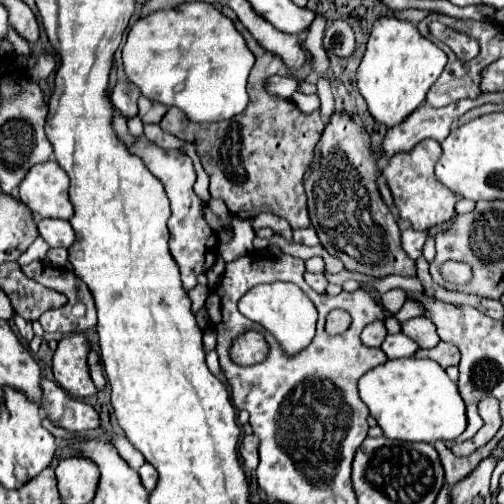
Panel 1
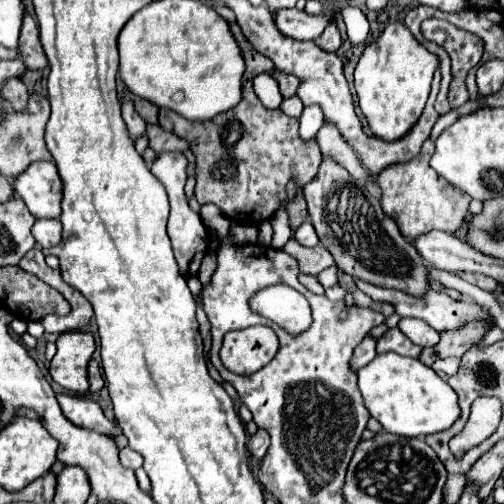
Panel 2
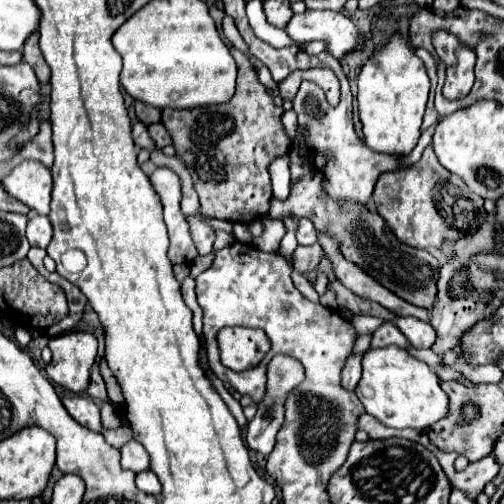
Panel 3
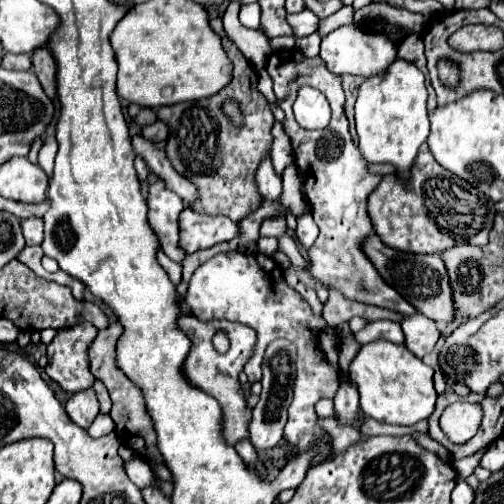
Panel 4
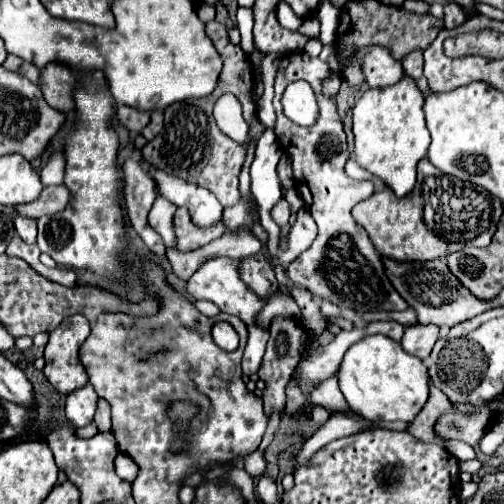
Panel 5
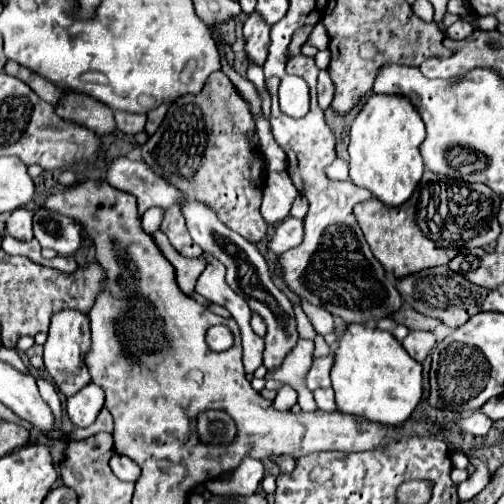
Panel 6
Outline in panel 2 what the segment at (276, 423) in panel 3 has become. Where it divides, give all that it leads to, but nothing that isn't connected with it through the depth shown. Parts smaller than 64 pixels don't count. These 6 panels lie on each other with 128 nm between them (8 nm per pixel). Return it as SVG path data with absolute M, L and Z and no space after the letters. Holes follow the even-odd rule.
M258 428L258 432L254 436L250 436L250 442L248 442L248 450L254 458L262 458L266 454L270 446L270 434L264 432L264 428Z

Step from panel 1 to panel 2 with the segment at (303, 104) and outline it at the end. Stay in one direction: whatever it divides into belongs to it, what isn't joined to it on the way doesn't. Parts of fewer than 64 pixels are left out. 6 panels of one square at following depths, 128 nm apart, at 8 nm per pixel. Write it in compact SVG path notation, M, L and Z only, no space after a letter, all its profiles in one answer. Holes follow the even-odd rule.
M316 106L304 108L304 112L300 116L300 130L298 130L300 138L302 140L312 140L322 124L324 124L324 116L322 116L320 108L316 108Z

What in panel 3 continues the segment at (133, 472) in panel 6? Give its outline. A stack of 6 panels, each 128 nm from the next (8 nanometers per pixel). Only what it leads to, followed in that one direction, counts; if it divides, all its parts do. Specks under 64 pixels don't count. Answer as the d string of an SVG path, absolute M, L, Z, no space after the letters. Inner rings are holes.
M146 470L146 472L138 472L136 474L136 486L138 490L146 492L146 494L152 494L152 496L160 496L160 480L154 472Z

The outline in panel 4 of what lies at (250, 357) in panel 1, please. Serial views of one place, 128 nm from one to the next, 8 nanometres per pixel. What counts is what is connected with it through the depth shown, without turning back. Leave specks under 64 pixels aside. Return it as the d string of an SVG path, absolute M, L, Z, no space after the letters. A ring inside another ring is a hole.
M178 316L178 330L184 332L192 340L192 348L184 360L184 376L188 384L196 386L198 390L214 396L220 402L222 408L222 436L228 446L236 446L240 440L248 438L248 426L252 420L252 408L248 408L248 398L242 390L242 384L238 380L238 374L242 372L244 364L248 362L248 356L252 354L252 344L256 342L256 332L252 332L250 326L240 322L228 322L228 320L198 320L196 316ZM216 330L224 330L230 338L230 350L226 354L220 354L212 346L212 336Z

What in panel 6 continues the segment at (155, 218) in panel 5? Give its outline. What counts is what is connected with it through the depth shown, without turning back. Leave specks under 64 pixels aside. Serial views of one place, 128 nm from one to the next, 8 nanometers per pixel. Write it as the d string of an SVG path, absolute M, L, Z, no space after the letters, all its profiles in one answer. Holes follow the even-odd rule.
M150 208L150 210L146 210L141 217L141 225L144 228L144 232L148 232L148 234L152 234L152 232L156 232L158 228L160 228L160 220L162 220L162 208Z

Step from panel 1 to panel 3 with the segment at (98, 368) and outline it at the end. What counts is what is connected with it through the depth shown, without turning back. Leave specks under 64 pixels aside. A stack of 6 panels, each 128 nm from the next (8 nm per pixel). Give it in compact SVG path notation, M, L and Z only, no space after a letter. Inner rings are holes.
M96 366L92 368L92 378L90 378L88 394L90 394L94 400L100 400L100 402L106 402L106 400L108 400L104 380L102 380L102 376L100 376L100 372L98 372L98 368L96 368Z

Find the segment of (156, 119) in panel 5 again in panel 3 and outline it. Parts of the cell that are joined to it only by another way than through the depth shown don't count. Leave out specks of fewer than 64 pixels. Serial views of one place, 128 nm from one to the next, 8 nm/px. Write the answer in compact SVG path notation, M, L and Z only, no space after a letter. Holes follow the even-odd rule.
M150 124L148 126L148 132L150 132L150 136L152 136L152 140L156 142L158 148L164 148L164 146L168 146L172 142L168 130L162 124Z

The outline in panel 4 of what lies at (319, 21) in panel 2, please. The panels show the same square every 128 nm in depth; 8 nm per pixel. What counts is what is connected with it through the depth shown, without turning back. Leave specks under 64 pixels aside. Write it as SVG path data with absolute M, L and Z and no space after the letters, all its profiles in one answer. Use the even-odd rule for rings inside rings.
M302 10L298 14L288 14L286 20L292 26L296 38L308 36L308 34L312 34L312 32L318 30L318 18L310 10ZM348 24L348 26L336 28L334 32L322 38L322 58L326 68L332 74L338 74L338 76L354 74L354 76L372 78L372 76L384 74L390 68L390 64L396 60L396 46L392 40L388 40L382 34L374 36L372 32L364 32L356 24Z

